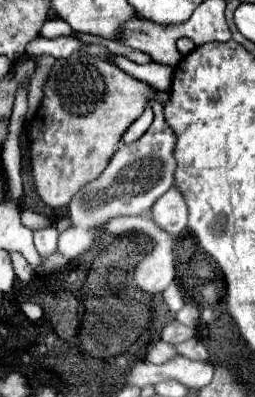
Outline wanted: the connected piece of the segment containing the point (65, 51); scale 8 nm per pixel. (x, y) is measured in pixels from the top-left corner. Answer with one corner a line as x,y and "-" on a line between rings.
62,35
62,37
54,37
54,39
44,39
44,37
36,37
34,41
30,41
26,45
26,51
34,57
34,55
52,55
52,57
68,57
76,51
80,51
84,43
76,37
76,35

